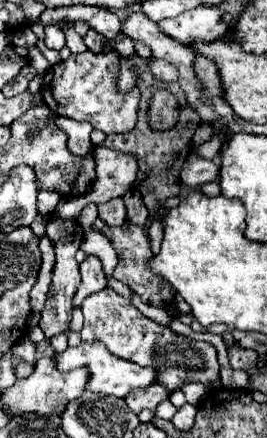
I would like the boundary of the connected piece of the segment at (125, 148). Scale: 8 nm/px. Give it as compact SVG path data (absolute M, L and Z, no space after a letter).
M134 53L133 57L120 57L120 73L118 73L118 79L116 79L117 87L120 92L127 92L136 86L136 79L132 79L132 65L134 65L134 67L140 67L140 71L144 71L144 79L140 79L140 83L138 83L138 89L140 89L140 93L142 93L139 103L138 122L136 123L136 127L134 127L134 131L130 131L130 133L108 135L106 141L102 143L102 147L114 149L114 151L122 151L122 153L132 155L132 157L138 159L138 177L136 177L136 181L132 183L132 187L142 195L144 205L146 205L146 209L150 211L150 217L160 221L160 219L164 219L166 213L168 213L168 211L162 209L162 205L166 203L166 199L180 195L180 185L182 185L182 183L180 183L180 169L182 169L182 165L184 165L184 161L186 161L186 157L188 157L188 153L190 153L190 141L192 141L194 131L196 131L198 125L200 125L200 115L186 103L186 95L180 93L178 83L172 83L170 87L172 87L172 91L174 91L174 93L178 95L178 99L180 99L180 123L178 123L174 129L164 131L164 133L154 133L154 131L150 131L150 127L148 127L147 124L148 103L150 103L152 95L154 95L158 89L164 87L164 83L158 81L158 79L150 73L146 62Z

